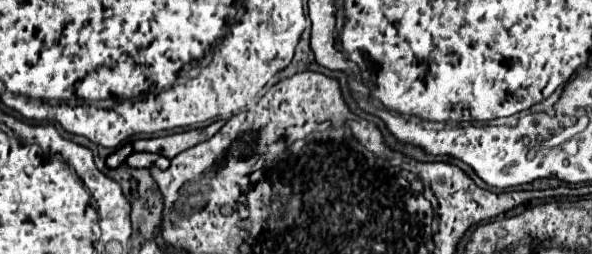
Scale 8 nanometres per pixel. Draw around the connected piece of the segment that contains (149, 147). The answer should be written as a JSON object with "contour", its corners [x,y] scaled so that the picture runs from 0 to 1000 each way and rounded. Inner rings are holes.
{"contour":[[[319,508],[309,524],[292,524],[292,531],[279,531],[279,539],[255,539],[255,547],[231,547],[225,563],[225,594],[252,594],[252,602],[265,602],[275,610],[282,626],[292,626],[296,610],[302,610],[306,594],[333,571],[343,555],[340,516],[333,508]]]}

